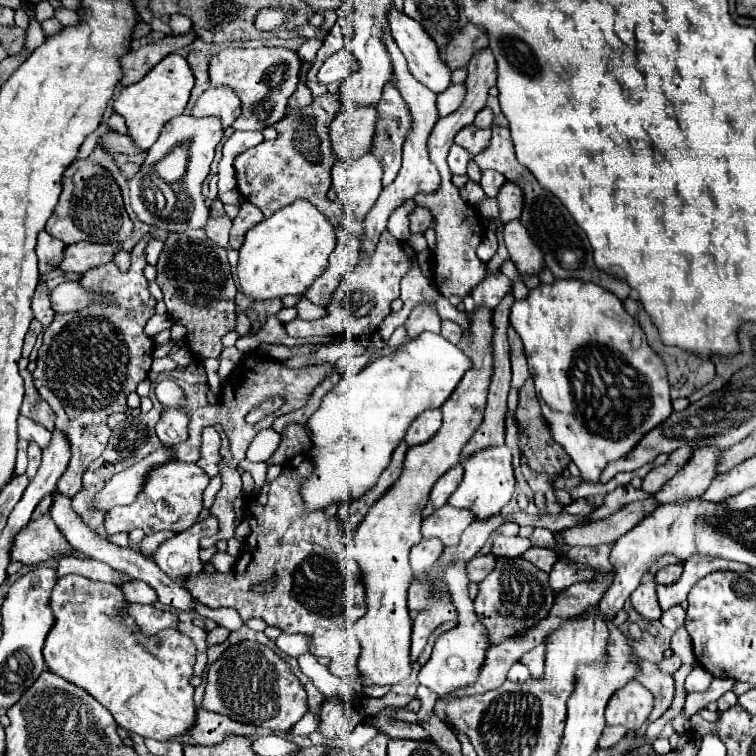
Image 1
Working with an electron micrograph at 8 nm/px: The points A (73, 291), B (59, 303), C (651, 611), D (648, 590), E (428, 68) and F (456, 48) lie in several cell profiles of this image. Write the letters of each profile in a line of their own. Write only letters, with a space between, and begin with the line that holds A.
A B
C D
E
F

